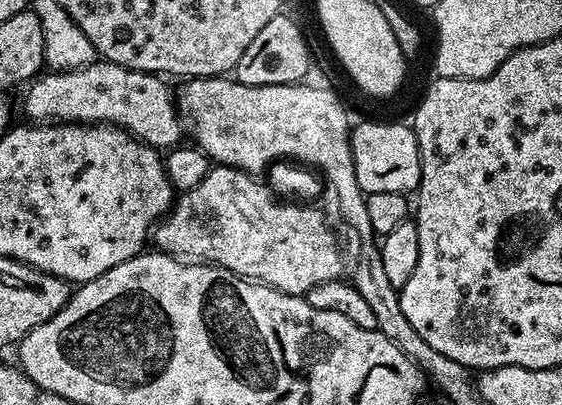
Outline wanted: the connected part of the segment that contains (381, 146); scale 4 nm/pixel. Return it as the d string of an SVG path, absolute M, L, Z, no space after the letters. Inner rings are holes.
M362 121L353 126L350 134L352 163L356 167L356 183L360 183L365 194L376 191L396 191L407 195L417 190L422 178L422 160L418 150L418 140L409 124L401 125L398 121Z

